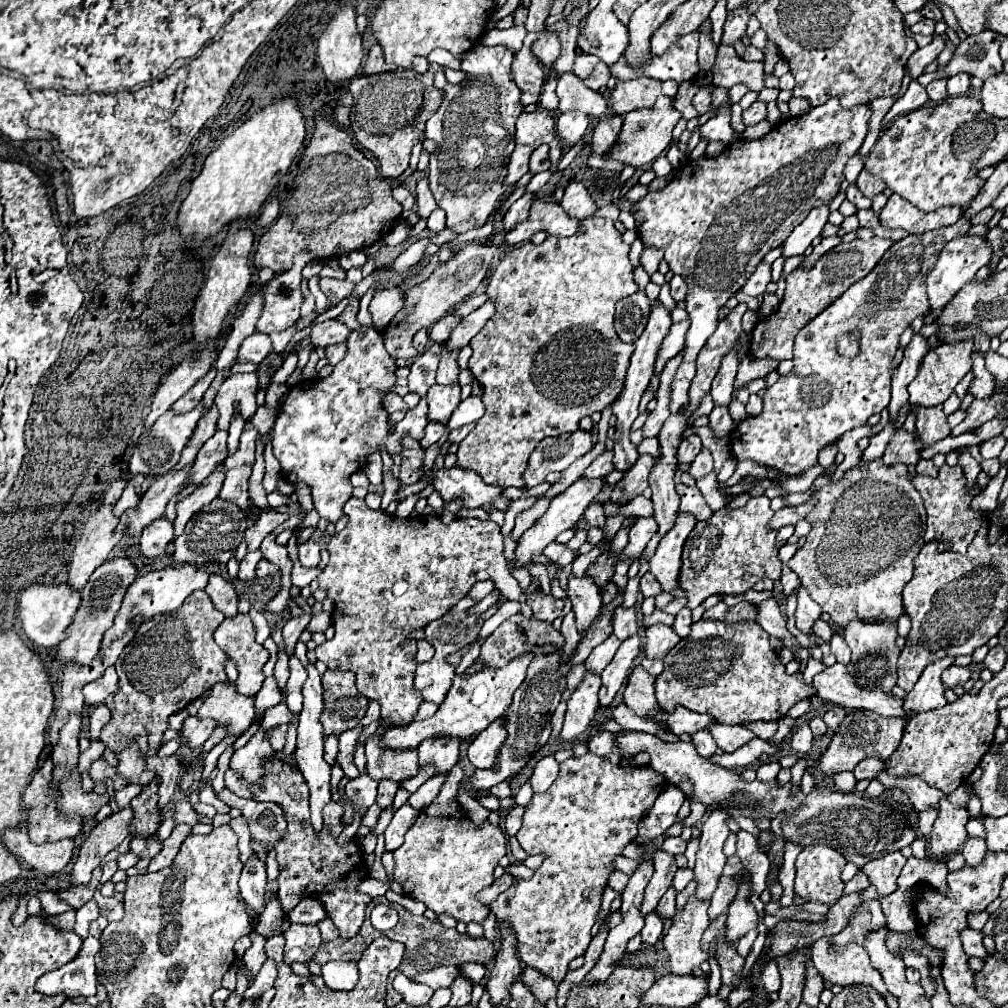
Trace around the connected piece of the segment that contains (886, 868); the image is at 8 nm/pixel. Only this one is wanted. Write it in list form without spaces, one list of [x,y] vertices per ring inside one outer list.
[[[901,852],[885,854],[877,860],[871,860],[863,866],[863,872],[869,876],[869,882],[877,888],[879,896],[887,896],[897,888],[897,876],[905,864],[905,856]]]

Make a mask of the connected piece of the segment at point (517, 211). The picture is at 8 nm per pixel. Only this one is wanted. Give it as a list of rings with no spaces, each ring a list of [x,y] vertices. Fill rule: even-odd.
[[[523,194],[505,214],[503,218],[503,228],[505,232],[511,232],[519,222],[523,222],[529,216],[529,208],[533,204],[533,194]]]

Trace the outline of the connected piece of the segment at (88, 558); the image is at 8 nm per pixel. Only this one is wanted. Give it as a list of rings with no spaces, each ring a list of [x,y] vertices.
[[[113,506],[99,508],[83,526],[83,534],[73,550],[71,556],[71,568],[69,568],[69,586],[71,590],[79,592],[89,576],[99,568],[107,554],[113,550],[113,546],[123,536],[117,532],[119,518],[113,516]]]

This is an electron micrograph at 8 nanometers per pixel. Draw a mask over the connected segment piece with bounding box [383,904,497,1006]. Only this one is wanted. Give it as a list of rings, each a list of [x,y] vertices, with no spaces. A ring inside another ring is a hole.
[[[393,904],[393,908],[399,912],[399,922],[397,922],[395,928],[391,928],[389,932],[383,932],[383,934],[387,934],[389,938],[399,940],[399,942],[405,944],[407,950],[405,950],[405,956],[403,958],[415,958],[415,968],[413,968],[413,962],[401,962],[399,968],[391,972],[389,984],[387,984],[387,1006],[393,1006],[393,1004],[397,1004],[403,1000],[402,995],[395,992],[393,986],[391,986],[391,980],[397,976],[397,972],[405,974],[407,978],[413,978],[413,974],[421,974],[421,972],[431,970],[431,968],[437,968],[437,966],[449,966],[449,964],[451,966],[459,966],[463,962],[487,964],[497,954],[495,944],[489,942],[487,938],[471,938],[467,934],[459,934],[455,928],[453,930],[447,930],[439,922],[431,922],[425,916],[415,916],[415,914],[411,914],[409,910],[405,910],[399,904]]]

